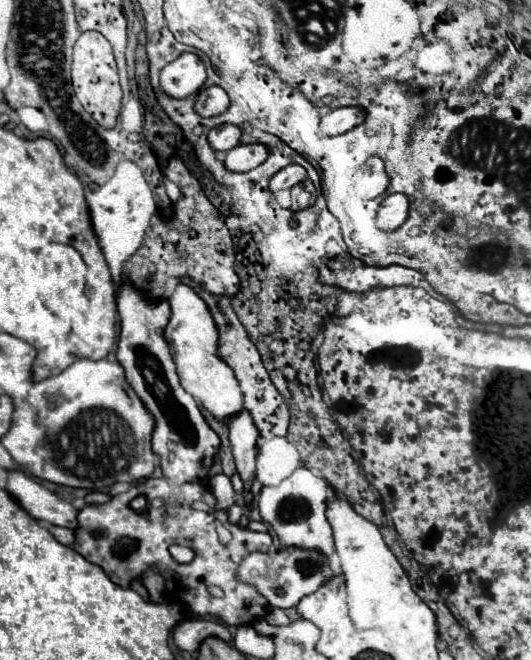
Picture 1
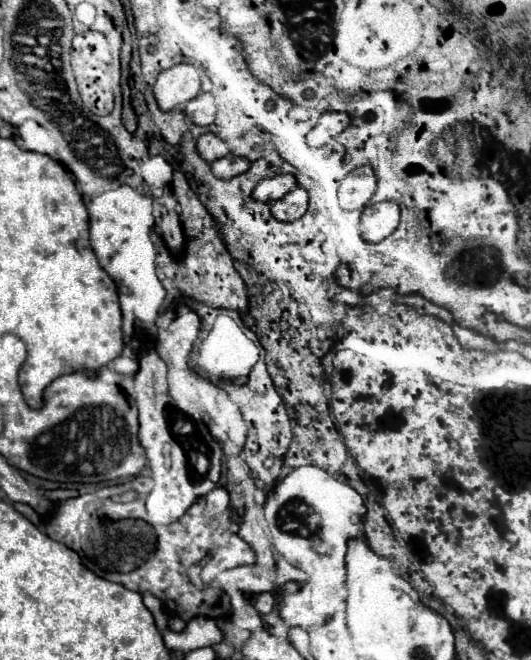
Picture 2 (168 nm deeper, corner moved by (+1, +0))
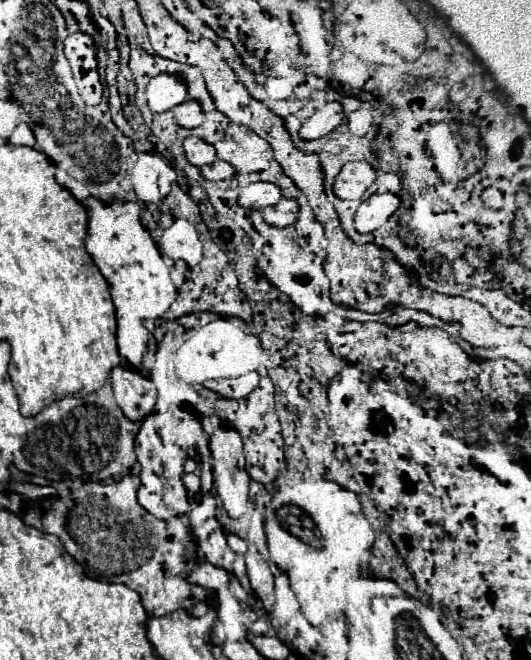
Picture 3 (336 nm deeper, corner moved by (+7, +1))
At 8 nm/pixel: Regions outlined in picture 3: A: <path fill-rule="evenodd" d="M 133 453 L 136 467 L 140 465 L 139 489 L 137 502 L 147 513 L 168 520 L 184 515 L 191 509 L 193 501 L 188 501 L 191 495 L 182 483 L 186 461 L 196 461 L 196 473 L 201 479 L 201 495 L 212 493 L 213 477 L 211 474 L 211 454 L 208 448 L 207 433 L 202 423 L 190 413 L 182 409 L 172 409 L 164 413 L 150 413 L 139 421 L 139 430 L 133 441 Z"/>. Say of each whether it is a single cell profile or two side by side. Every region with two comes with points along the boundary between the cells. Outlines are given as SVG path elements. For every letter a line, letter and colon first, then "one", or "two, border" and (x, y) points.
A: one

